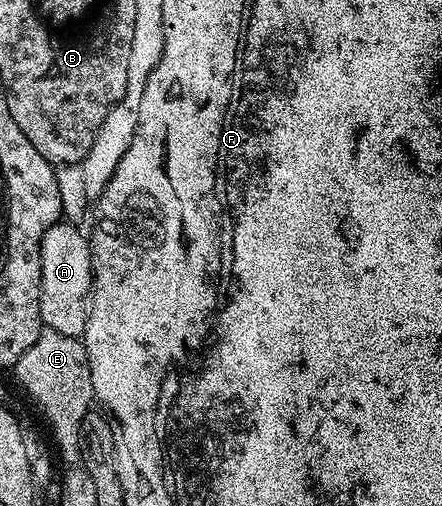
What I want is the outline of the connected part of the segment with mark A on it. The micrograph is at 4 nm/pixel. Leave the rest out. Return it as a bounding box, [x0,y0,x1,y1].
[40,221,92,336]

